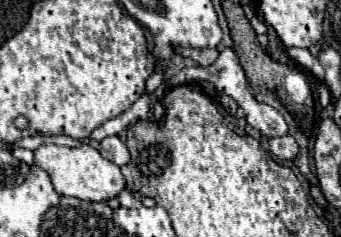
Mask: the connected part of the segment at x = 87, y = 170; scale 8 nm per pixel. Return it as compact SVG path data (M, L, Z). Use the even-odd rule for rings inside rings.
M40 145L34 151L34 165L44 169L58 195L78 197L82 201L108 201L118 197L118 193L126 187L126 181L120 173L120 167L112 161L104 159L94 147L80 145L80 147L64 147L64 145Z

